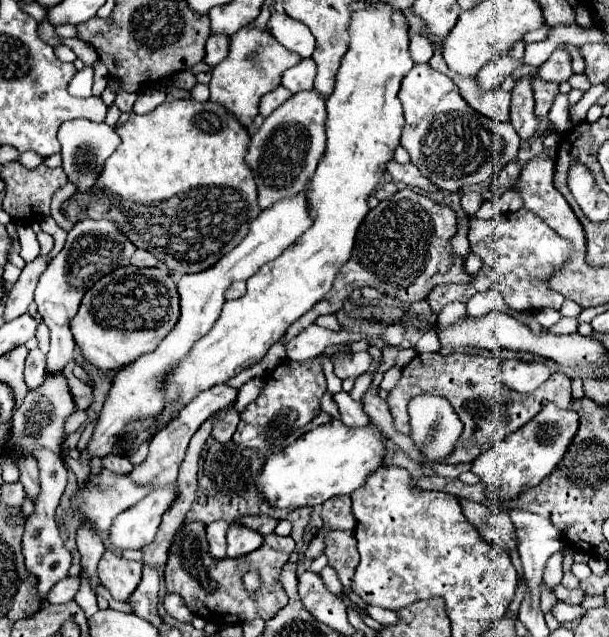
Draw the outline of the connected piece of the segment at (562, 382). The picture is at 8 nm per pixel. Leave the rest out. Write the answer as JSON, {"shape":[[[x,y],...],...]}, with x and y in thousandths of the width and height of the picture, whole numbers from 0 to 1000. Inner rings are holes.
{"shape":[[[719,553],[683,556],[677,568],[660,578],[660,593],[634,628],[647,656],[647,672],[660,681],[673,681],[667,641],[680,622],[713,619],[732,625],[752,647],[762,666],[762,678],[745,710],[739,713],[739,719],[729,722],[729,728],[762,728],[778,725],[788,713],[805,706],[805,700],[814,700],[818,694],[824,694],[824,688],[857,672],[864,662],[870,662],[870,656],[877,656],[890,644],[890,637],[897,634],[913,634],[916,641],[936,637],[939,628],[936,593],[920,581],[910,584],[874,619],[844,619],[844,612],[831,612],[831,606],[824,606],[821,593],[824,593],[821,565],[798,556],[752,556],[752,553],[736,559],[726,559]]]}

